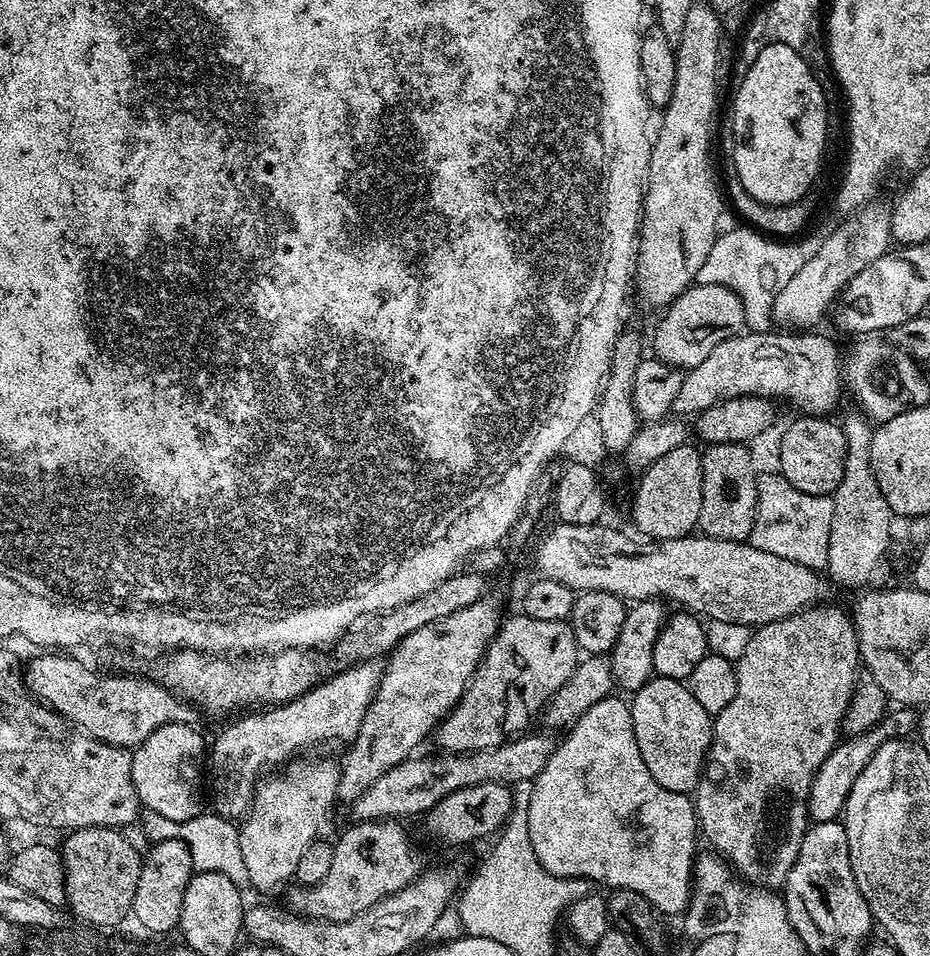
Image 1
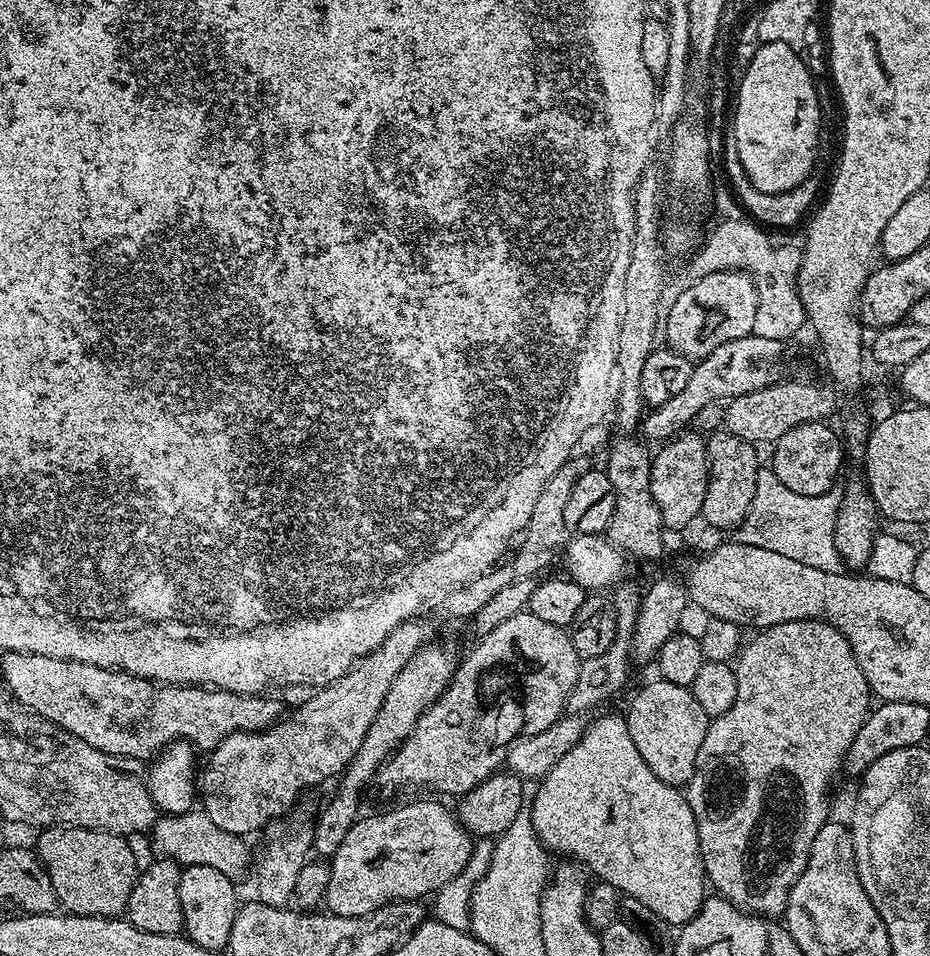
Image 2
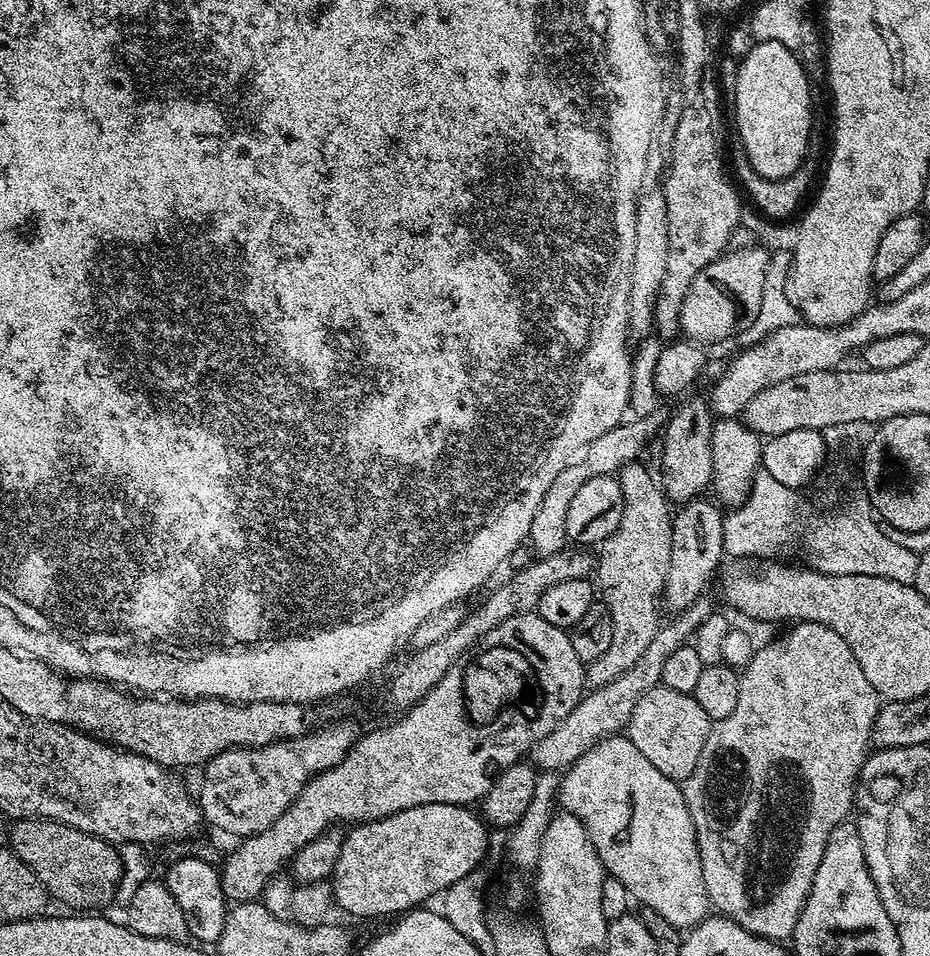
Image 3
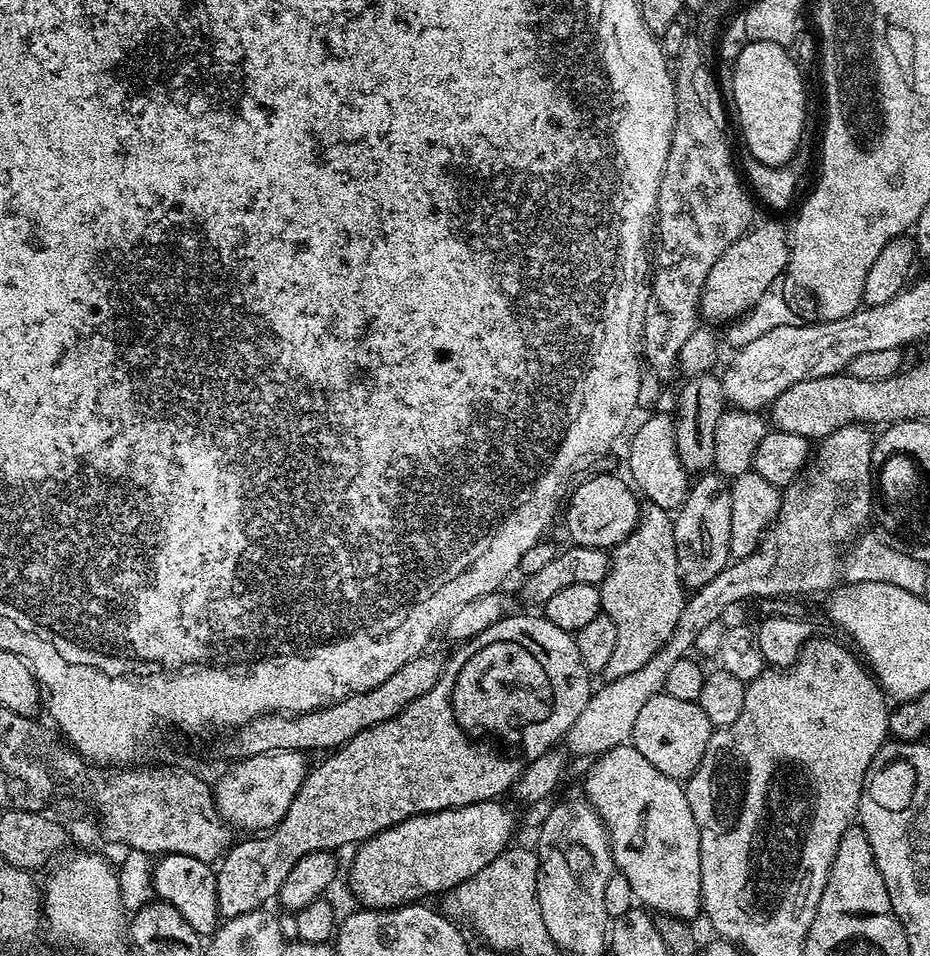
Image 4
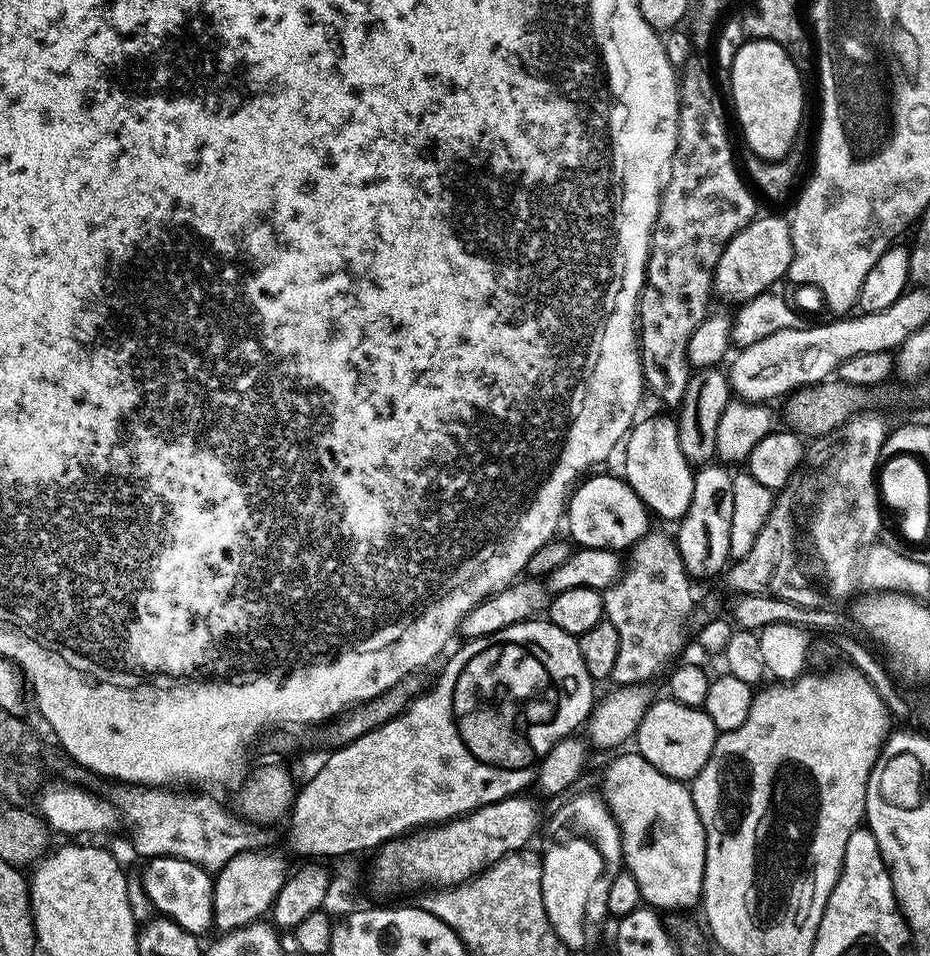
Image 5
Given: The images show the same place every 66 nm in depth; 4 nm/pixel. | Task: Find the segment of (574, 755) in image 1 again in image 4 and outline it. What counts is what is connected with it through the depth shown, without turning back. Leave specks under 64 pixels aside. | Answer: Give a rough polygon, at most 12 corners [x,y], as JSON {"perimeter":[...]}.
{"perimeter":[[631,743],[584,780],[637,901],[702,912],[700,831],[681,781]]}

